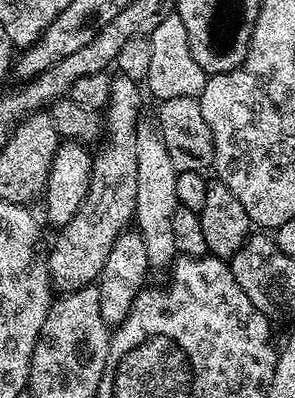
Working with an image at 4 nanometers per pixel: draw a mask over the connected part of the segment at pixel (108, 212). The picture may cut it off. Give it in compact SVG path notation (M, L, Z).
M116 74L111 77L112 85L108 95L108 106L102 112L102 132L108 141L95 153L90 174L90 190L86 190L86 198L82 198L82 206L78 206L78 214L66 222L64 228L55 233L56 241L52 249L46 252L48 278L51 287L57 293L73 292L79 288L95 285L102 274L102 266L106 266L106 258L110 258L110 250L114 250L114 242L133 223L136 215L136 195L138 194L138 154L136 153L136 126L141 123L142 116L136 107L140 104L141 85L137 81Z

